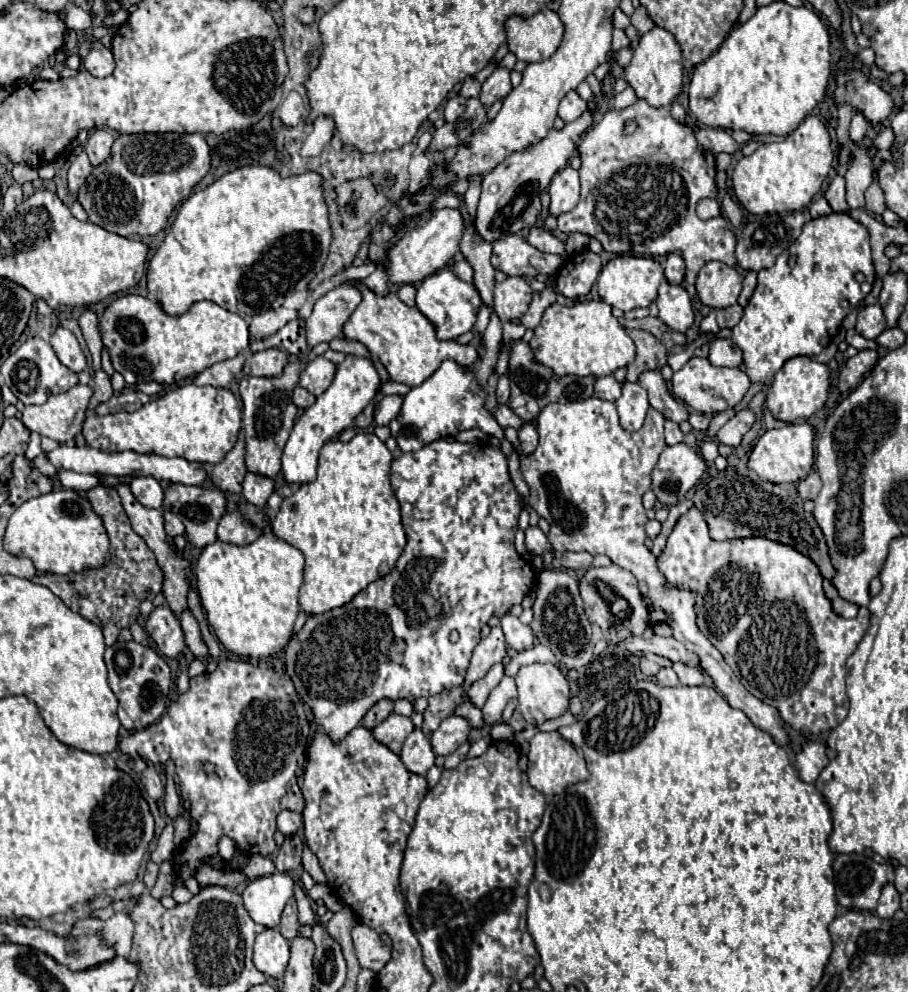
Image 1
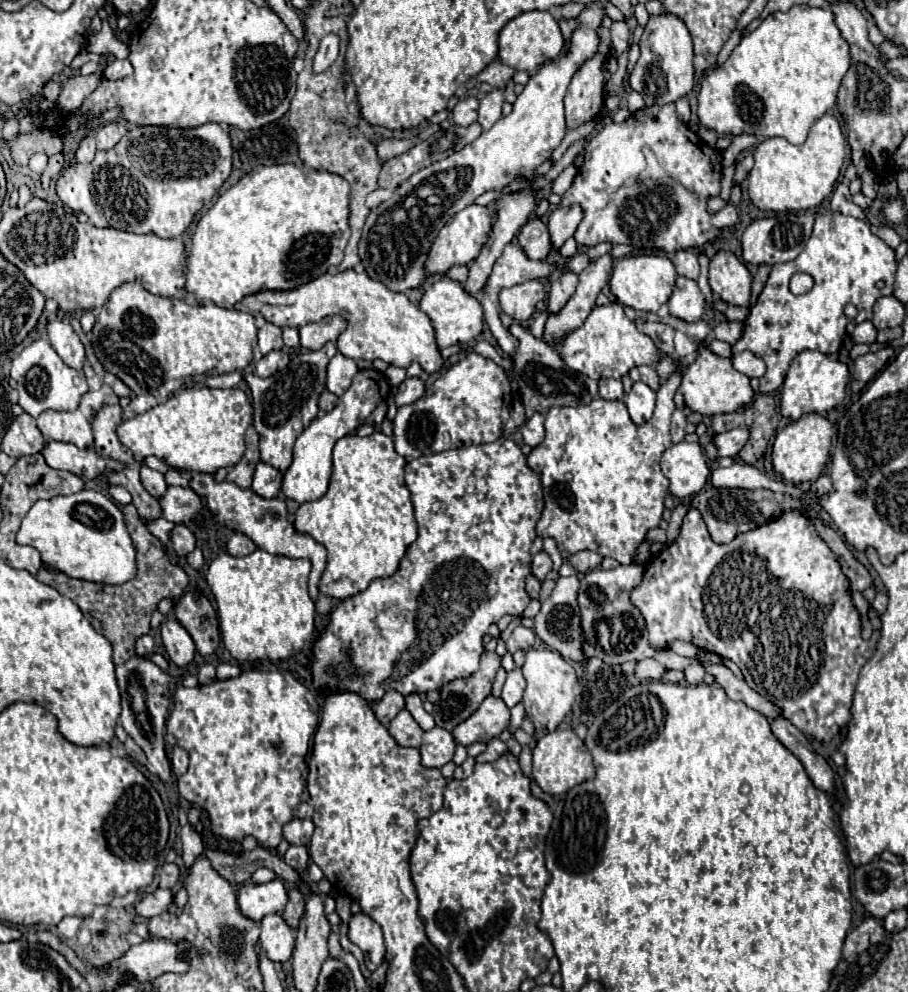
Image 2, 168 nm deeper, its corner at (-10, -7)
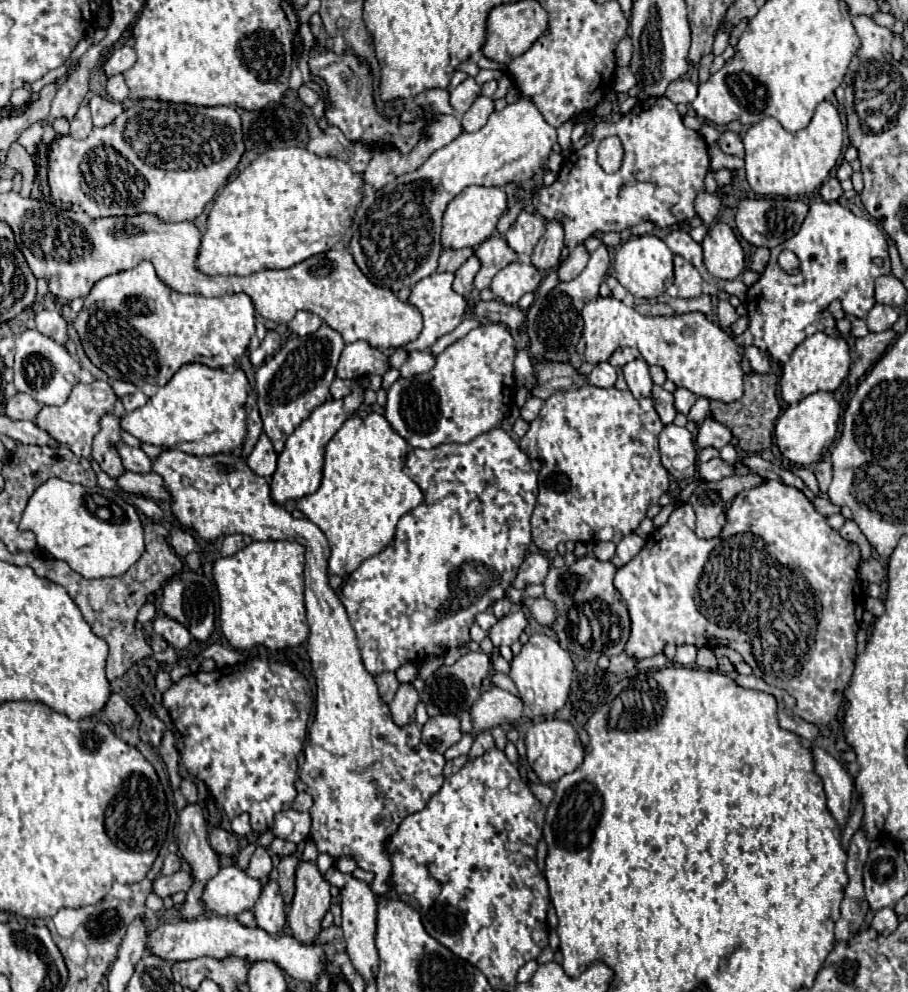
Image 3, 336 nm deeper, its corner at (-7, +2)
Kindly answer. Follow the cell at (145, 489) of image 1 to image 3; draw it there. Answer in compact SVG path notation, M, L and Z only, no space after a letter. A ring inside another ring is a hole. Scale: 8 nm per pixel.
M119 441L119 445L115 445L115 449L127 471L135 471L135 473L151 471L151 459L139 447L129 447L125 441Z

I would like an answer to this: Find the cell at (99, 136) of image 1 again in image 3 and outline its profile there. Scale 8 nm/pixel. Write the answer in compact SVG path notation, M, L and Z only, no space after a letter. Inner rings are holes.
M93 95L93 99L89 101L89 107L91 107L91 115L93 115L93 125L97 125L97 127L109 125L123 111L123 105L119 101L111 101L101 95Z

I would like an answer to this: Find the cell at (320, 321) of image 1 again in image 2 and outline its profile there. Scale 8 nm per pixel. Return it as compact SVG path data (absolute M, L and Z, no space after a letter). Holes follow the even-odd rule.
M338 314L326 316L322 322L312 322L300 328L300 344L308 350L320 350L326 342L336 342L344 328L344 318L338 318Z

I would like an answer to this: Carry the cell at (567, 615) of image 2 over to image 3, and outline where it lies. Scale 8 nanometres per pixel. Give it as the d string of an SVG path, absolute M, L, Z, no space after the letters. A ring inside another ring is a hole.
M539 597L539 599L535 599L535 603L533 603L533 607L531 607L531 615L533 615L541 625L551 627L553 621L555 621L555 605L553 605L549 599Z

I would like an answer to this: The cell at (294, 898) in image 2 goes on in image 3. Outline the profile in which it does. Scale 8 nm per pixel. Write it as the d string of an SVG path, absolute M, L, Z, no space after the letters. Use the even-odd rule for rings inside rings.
M287 855L281 859L279 863L279 887L281 887L281 895L283 895L283 901L285 905L289 905L293 901L293 895L295 895L295 869L297 869L297 863L299 859L295 855Z

